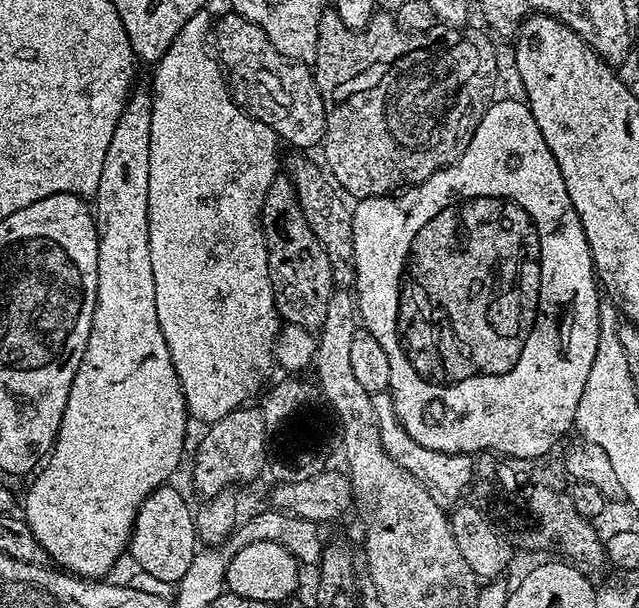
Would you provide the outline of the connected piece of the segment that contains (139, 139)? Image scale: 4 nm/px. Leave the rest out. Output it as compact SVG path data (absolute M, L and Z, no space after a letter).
M133 90L129 94L122 113L114 125L114 133L110 137L110 149L106 149L106 157L102 161L102 177L98 177L94 196L94 214L96 216L96 232L98 233L98 289L96 290L96 308L90 325L90 337L86 341L86 349L82 353L82 361L78 365L78 373L74 373L74 381L70 385L70 397L66 401L66 409L62 413L62 425L56 434L56 441L46 456L46 462L35 472L32 484L24 495L24 511L22 517L30 525L30 533L42 545L45 556L57 568L89 581L99 580L116 562L120 554L129 550L129 539L132 526L139 507L156 489L168 483L168 478L178 465L183 455L183 434L189 419L188 407L184 403L184 394L174 369L174 361L170 357L170 349L166 345L166 337L162 337L160 315L155 312L154 274L150 263L150 237L148 236L148 194L150 193L150 117L152 116L152 96L147 90Z

